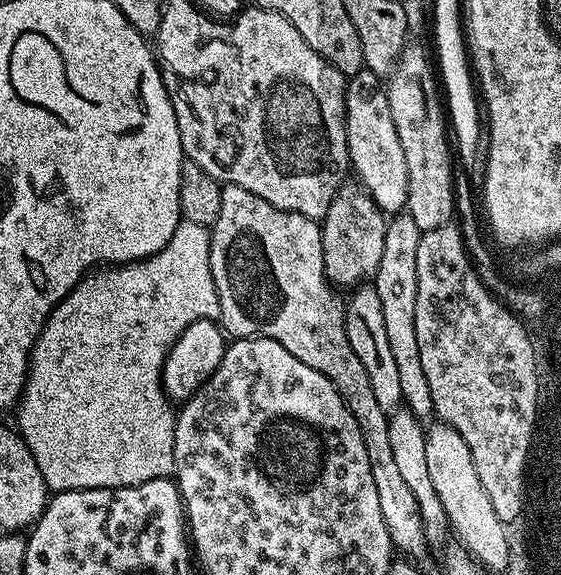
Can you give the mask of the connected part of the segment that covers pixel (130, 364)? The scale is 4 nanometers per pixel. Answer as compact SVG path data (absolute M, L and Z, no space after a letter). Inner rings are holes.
M181 220L176 231L172 231L172 239L168 239L168 243L160 252L145 257L143 261L127 261L124 265L95 268L78 282L78 286L53 309L48 320L42 325L40 335L30 351L26 386L22 389L22 396L18 398L16 406L17 431L24 443L28 443L28 451L32 451L36 467L40 467L40 475L44 475L47 490L67 493L73 489L119 489L148 483L152 479L170 477L173 474L176 409L162 390L162 368L168 351L186 328L197 321L213 321L221 318L221 315L220 299L216 295L216 283L212 279L210 266L210 229L200 223Z

